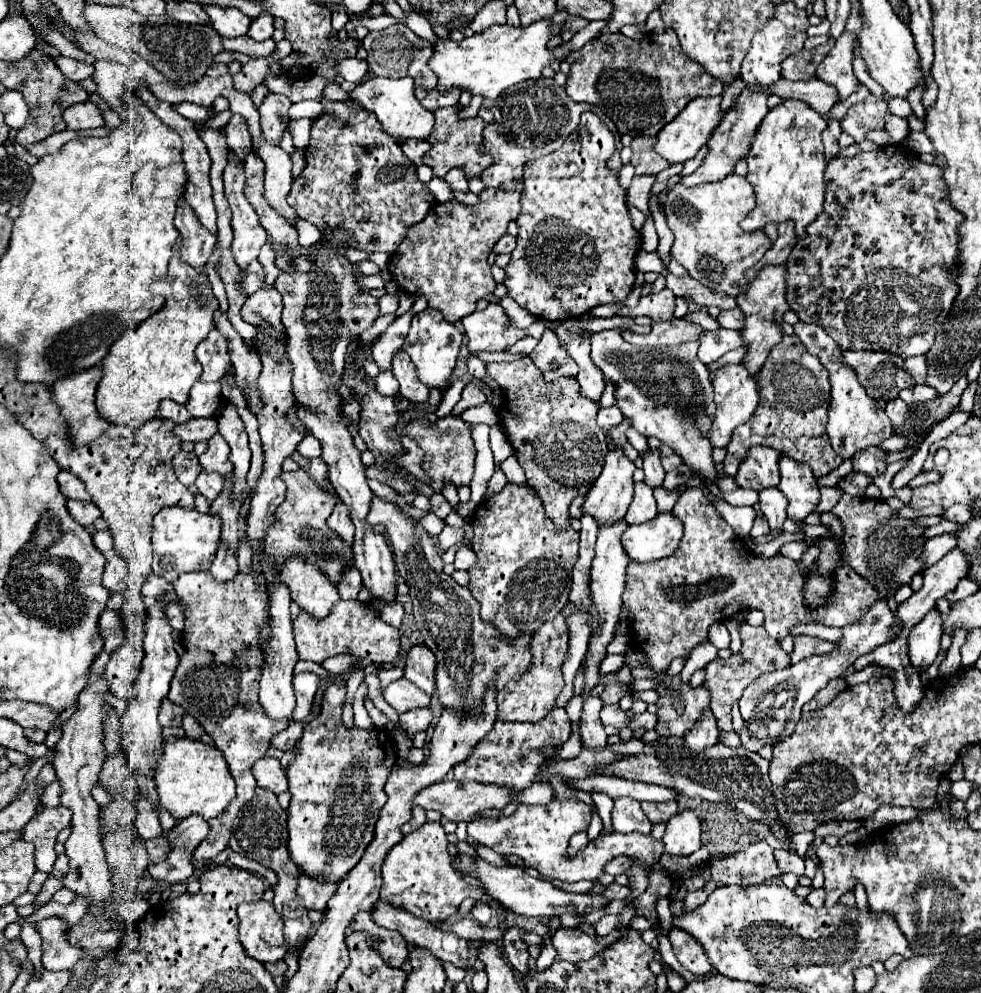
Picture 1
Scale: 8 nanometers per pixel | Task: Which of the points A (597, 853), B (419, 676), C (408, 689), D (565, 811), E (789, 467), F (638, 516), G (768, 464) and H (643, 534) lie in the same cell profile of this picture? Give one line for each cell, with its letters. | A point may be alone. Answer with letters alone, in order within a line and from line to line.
A D
B
C
E
F
G
H

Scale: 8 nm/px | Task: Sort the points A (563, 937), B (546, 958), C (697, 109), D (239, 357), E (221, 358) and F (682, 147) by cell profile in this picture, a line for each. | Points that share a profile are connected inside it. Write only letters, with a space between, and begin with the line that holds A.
A
B
C F
D
E

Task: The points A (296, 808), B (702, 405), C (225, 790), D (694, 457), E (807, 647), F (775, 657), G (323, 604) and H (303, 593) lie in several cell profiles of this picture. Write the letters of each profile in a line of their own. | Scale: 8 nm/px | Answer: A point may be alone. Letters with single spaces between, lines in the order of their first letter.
A
B D
C
E
F
G H

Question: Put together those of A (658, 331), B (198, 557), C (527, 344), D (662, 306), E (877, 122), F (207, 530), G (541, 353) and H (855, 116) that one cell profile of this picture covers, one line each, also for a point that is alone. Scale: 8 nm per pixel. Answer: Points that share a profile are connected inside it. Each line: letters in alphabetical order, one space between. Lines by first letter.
A
B F
C
D
E H
G

